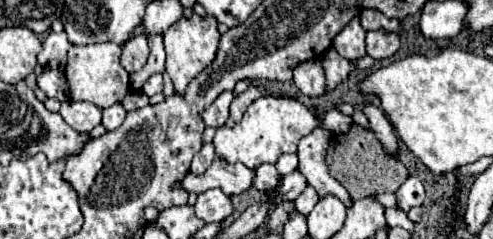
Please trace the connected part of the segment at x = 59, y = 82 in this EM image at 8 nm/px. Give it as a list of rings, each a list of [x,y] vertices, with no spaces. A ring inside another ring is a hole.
[[[44,70],[40,76],[38,76],[38,88],[46,92],[48,98],[56,98],[56,100],[64,100],[64,94],[66,94],[66,88],[68,88],[68,82],[64,78],[62,72],[52,72],[52,70]]]

